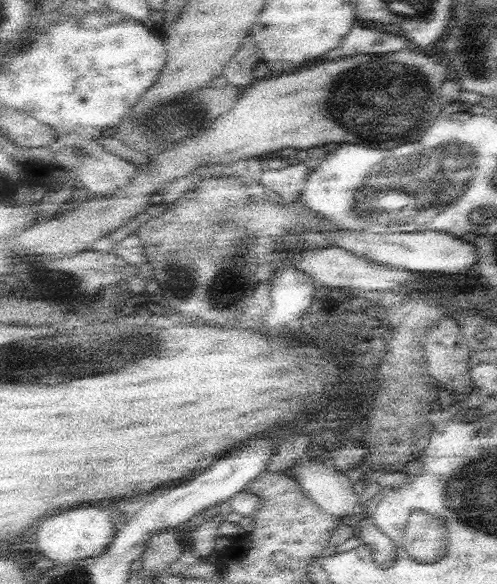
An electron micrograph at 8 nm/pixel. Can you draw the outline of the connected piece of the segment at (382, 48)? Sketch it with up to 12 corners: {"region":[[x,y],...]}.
{"region":[[355,21],[340,47],[347,58],[389,54],[410,43]]}

